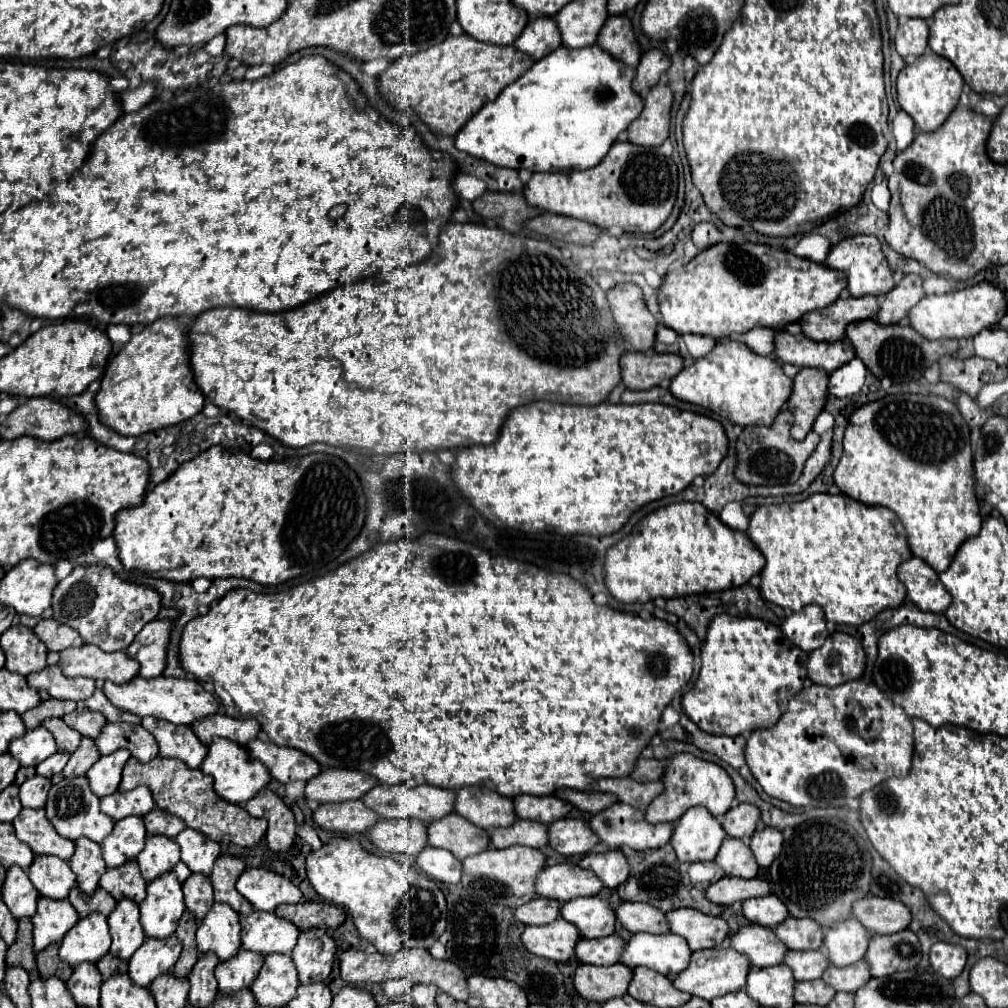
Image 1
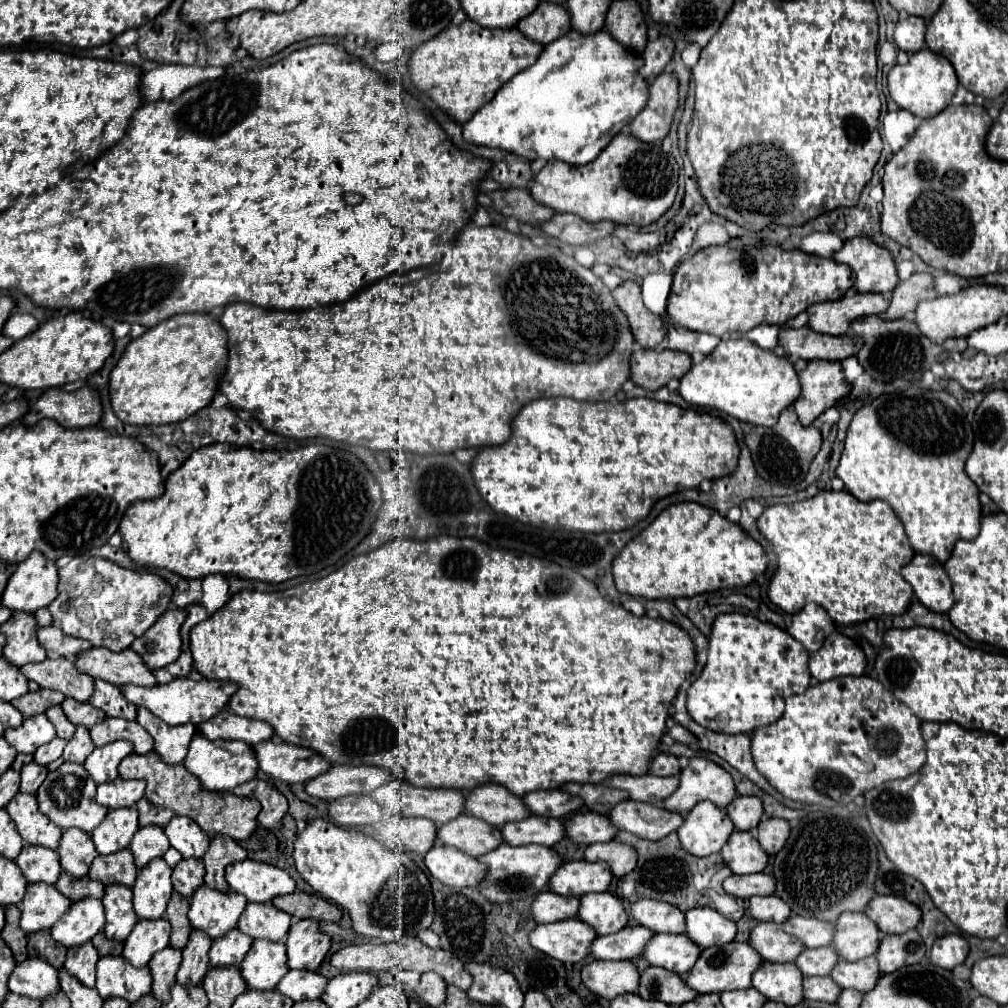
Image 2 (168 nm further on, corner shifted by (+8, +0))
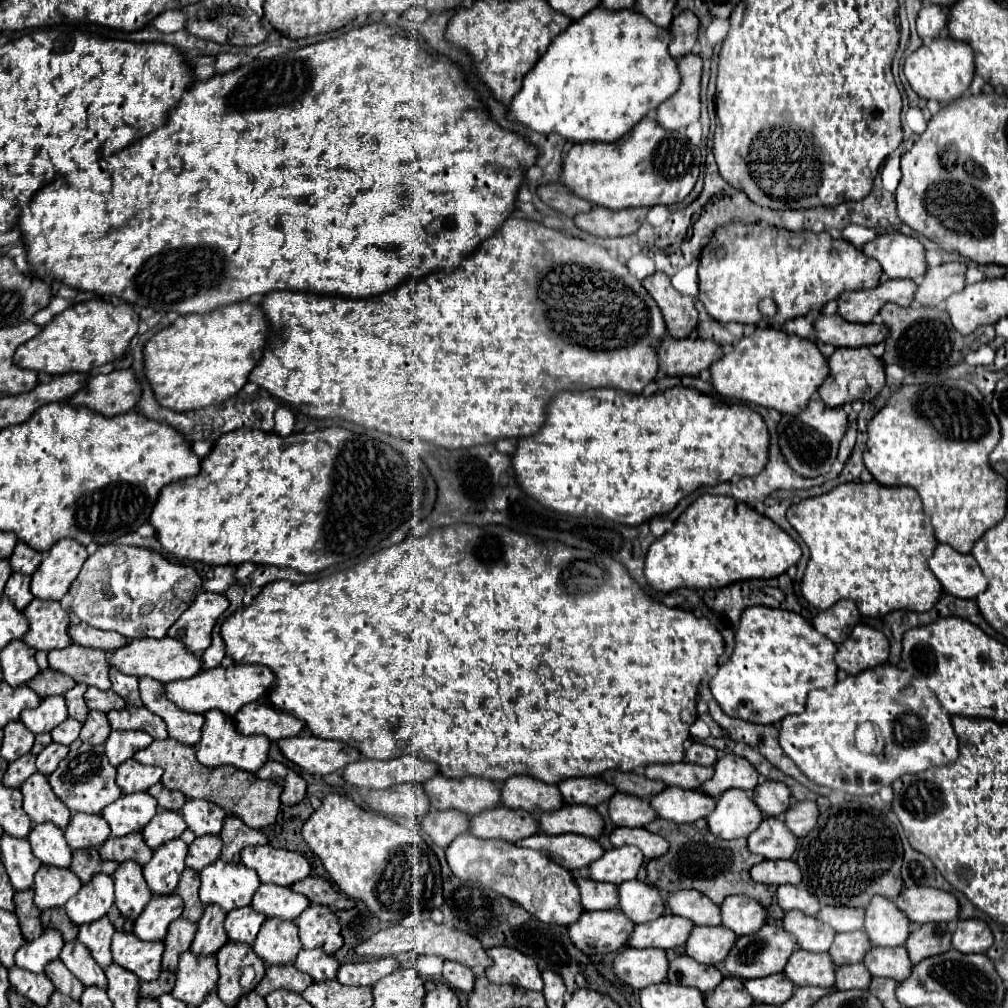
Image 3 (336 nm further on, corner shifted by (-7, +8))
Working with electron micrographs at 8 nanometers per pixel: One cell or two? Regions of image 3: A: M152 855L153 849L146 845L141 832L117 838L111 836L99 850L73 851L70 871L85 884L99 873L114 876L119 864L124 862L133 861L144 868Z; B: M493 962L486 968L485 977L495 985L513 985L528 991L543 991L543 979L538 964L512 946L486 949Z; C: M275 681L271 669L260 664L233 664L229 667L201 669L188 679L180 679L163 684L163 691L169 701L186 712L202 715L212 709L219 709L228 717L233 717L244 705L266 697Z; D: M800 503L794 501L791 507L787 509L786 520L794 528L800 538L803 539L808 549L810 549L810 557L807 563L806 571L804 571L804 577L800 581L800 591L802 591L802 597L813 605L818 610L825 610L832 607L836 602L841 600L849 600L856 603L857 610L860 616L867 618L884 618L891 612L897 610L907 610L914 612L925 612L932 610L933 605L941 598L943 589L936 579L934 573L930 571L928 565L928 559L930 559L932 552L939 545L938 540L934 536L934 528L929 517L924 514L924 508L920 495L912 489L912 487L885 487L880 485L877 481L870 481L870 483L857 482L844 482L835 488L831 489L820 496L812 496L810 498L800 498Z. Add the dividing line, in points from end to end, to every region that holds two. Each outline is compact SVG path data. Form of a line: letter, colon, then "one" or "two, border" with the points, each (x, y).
A: two, border (99, 850), (98, 853), (104, 860), (114, 860), (118, 864)
B: one
C: one
D: one

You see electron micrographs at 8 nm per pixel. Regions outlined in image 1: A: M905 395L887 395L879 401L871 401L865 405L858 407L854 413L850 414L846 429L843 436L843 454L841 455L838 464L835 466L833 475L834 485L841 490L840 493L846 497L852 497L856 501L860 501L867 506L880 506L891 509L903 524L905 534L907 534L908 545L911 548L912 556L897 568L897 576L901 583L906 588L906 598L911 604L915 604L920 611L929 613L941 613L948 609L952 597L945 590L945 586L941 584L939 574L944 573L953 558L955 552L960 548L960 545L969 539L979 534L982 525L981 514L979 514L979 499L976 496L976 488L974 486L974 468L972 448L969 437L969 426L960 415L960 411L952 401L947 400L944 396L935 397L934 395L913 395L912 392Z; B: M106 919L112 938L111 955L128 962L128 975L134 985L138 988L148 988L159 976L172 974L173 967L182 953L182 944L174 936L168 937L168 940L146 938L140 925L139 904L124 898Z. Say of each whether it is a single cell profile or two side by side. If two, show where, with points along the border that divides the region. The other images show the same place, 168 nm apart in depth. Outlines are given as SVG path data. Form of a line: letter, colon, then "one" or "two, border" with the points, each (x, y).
A: two, border (912, 556), (915, 555), (922, 558), (938, 574)
B: two, border (146, 938), (136, 950), (127, 961)

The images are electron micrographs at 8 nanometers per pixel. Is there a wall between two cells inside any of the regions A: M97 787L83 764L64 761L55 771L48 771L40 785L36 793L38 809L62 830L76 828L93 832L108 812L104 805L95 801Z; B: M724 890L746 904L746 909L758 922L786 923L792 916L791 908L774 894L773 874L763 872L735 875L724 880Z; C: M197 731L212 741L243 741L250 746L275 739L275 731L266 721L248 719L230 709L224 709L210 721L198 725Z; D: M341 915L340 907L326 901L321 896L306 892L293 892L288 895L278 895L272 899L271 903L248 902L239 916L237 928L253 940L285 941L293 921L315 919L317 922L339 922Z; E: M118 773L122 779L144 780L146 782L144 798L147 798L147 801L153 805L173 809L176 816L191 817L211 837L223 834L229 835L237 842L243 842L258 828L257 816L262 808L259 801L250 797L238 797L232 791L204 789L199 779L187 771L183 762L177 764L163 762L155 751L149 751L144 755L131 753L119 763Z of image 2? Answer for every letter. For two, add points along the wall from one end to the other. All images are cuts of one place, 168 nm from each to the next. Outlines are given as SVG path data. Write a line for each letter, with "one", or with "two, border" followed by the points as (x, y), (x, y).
A: one
B: two, border (773, 894), (754, 895), (746, 903)
C: one
D: two, border (270, 903), (284, 910), (293, 920)
E: one

